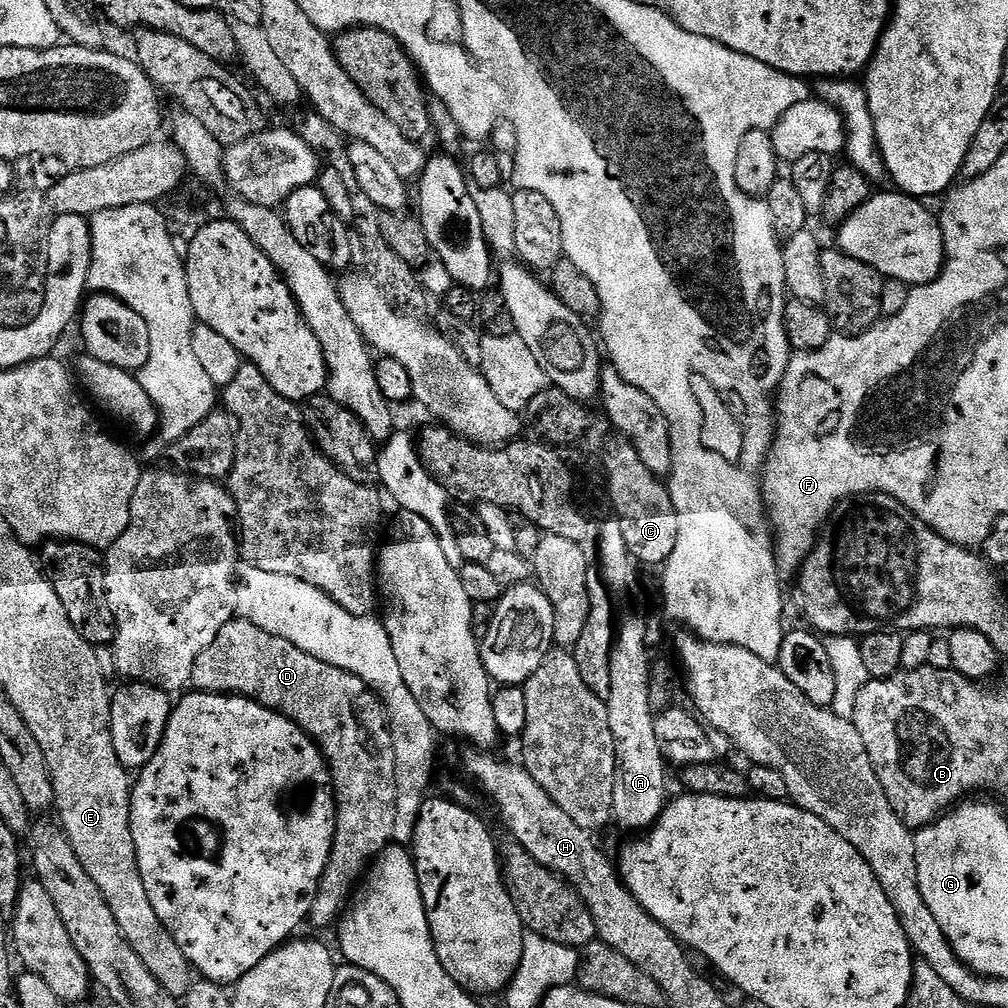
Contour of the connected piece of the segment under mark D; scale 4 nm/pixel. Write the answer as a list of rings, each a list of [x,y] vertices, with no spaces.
[[[234,618],[229,624],[222,626],[222,630],[218,630],[218,638],[214,638],[214,642],[210,642],[210,646],[206,646],[206,650],[202,650],[202,654],[198,654],[198,662],[194,662],[194,670],[192,671],[191,687],[197,692],[219,692],[222,696],[245,696],[248,700],[258,702],[262,706],[293,720],[320,748],[320,753],[323,754],[324,760],[328,764],[328,771],[332,774],[332,789],[336,791],[336,833],[328,865],[322,874],[318,890],[314,894],[314,902],[310,906],[308,920],[316,928],[328,928],[331,924],[333,927],[347,909],[370,865],[383,848],[387,848],[389,844],[393,843],[394,814],[396,813],[396,755],[394,754],[392,726],[388,724],[388,710],[383,700],[373,688],[366,686],[366,682],[362,682],[362,678],[358,678],[346,670],[338,670],[338,666],[330,666],[326,662],[306,654],[306,650],[298,650],[298,646],[294,646],[294,642],[286,642],[286,638],[270,634],[266,630],[254,626],[254,622],[239,618]]]

